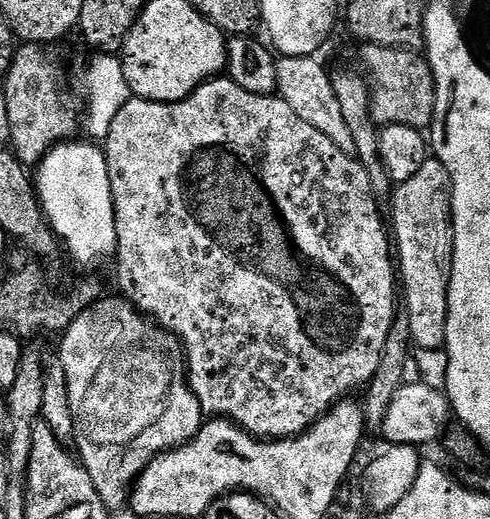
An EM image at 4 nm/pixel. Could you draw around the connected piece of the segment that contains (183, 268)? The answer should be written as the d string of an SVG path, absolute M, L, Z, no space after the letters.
M216 76L204 82L180 102L128 98L121 112L117 112L113 128L109 128L105 153L115 205L119 286L124 290L120 291L148 319L156 318L160 322L156 323L174 335L181 346L183 341L185 378L191 381L194 401L204 415L233 422L260 440L294 438L297 434L304 434L336 402L354 395L351 393L358 386L363 388L370 383L381 364L385 340L389 338L397 313L397 268L393 263L393 244L388 227L387 230L383 227L385 214L379 211L380 199L373 192L369 172L359 161L341 152L325 132L317 132L313 124L305 124L305 120L301 120L283 98L245 92L245 88L226 76Z

